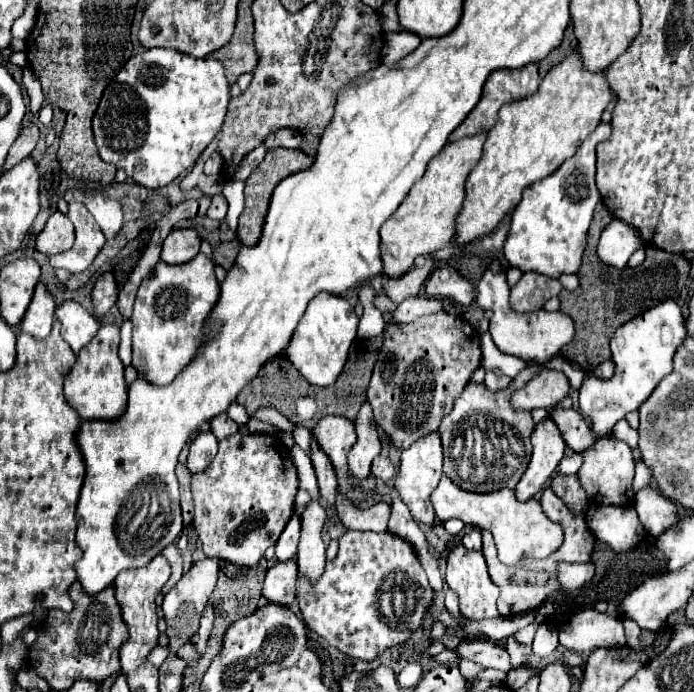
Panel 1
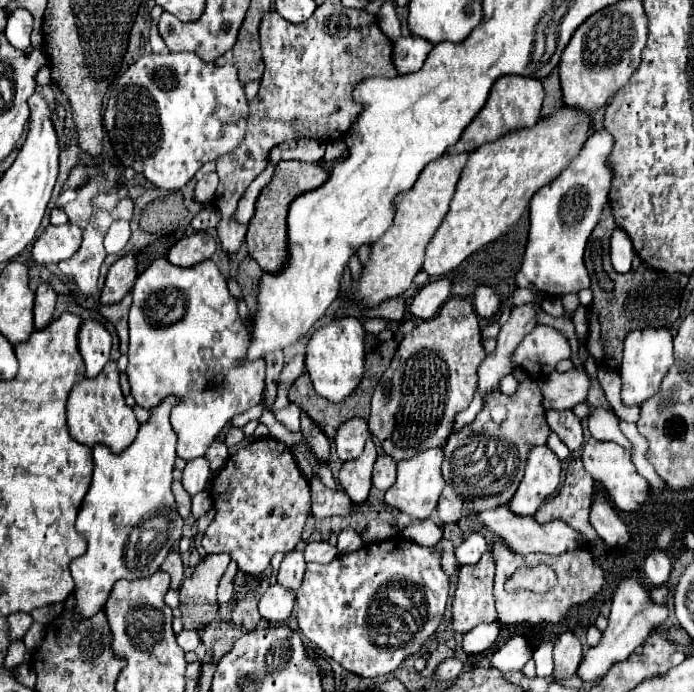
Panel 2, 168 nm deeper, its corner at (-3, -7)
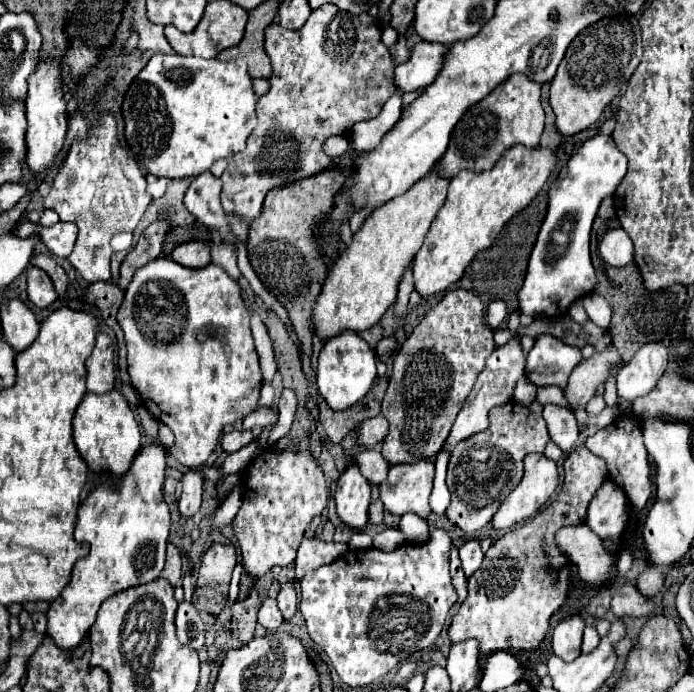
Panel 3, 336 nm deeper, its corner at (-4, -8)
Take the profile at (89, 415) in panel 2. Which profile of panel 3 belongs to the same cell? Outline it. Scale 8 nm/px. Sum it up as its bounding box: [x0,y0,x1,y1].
[72,389,140,477]

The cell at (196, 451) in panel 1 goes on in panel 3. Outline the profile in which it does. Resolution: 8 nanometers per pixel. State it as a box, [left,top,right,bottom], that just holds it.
[178,471,204,517]

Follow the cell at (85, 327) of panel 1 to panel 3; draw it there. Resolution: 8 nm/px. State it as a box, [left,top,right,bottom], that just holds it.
[86,333,114,393]

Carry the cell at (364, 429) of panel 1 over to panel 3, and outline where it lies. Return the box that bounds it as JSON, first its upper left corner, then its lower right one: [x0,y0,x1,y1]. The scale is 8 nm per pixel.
[334,463,370,529]

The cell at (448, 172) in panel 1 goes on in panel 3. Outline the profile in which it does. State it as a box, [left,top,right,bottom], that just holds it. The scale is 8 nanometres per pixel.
[312,171,448,341]

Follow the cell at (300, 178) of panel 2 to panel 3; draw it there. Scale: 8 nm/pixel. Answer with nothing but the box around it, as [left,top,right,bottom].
[246,169,344,421]

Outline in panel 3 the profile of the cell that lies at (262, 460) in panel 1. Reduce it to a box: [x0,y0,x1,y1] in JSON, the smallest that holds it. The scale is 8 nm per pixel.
[232,447,328,577]

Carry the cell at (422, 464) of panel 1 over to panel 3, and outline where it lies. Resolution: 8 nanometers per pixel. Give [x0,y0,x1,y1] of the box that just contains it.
[380,459,434,517]

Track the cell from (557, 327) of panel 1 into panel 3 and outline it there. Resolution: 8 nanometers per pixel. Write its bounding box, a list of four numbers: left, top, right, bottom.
[526,335,582,387]

